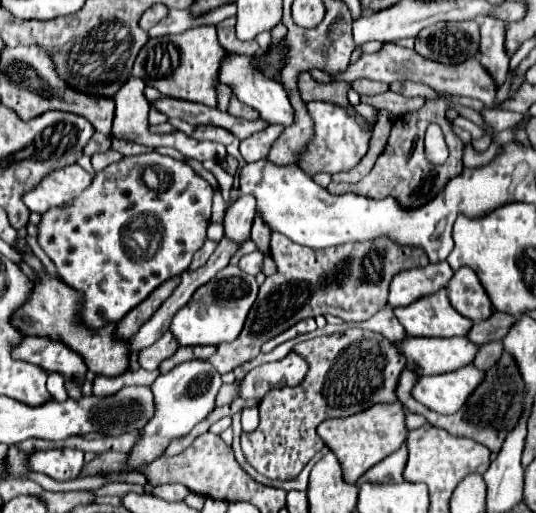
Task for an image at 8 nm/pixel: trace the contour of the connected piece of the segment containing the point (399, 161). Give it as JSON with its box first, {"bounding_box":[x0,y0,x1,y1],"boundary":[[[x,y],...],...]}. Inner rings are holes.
{"bounding_box":[329,98,463,206],"boundary":[[[449,98],[439,100],[439,102],[425,102],[425,106],[417,112],[405,114],[401,116],[395,124],[393,124],[393,132],[387,140],[385,150],[381,152],[381,156],[377,158],[373,170],[357,184],[347,184],[347,182],[331,182],[329,190],[331,194],[345,194],[345,192],[355,192],[355,194],[365,194],[369,198],[385,198],[385,196],[395,196],[397,202],[401,202],[403,206],[423,206],[429,198],[433,198],[433,194],[437,194],[437,190],[441,190],[441,186],[445,186],[445,182],[457,174],[461,174],[463,170],[463,142],[453,134],[451,130],[451,122],[445,120],[445,110],[449,108],[447,104]],[[431,122],[439,122],[443,134],[445,134],[445,142],[449,146],[449,158],[445,164],[441,166],[433,166],[425,160],[423,156],[423,136],[425,130]]]}

